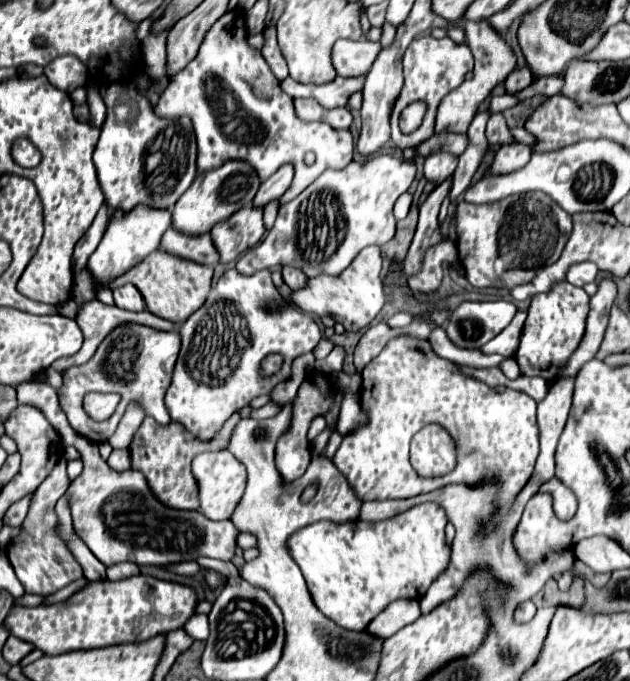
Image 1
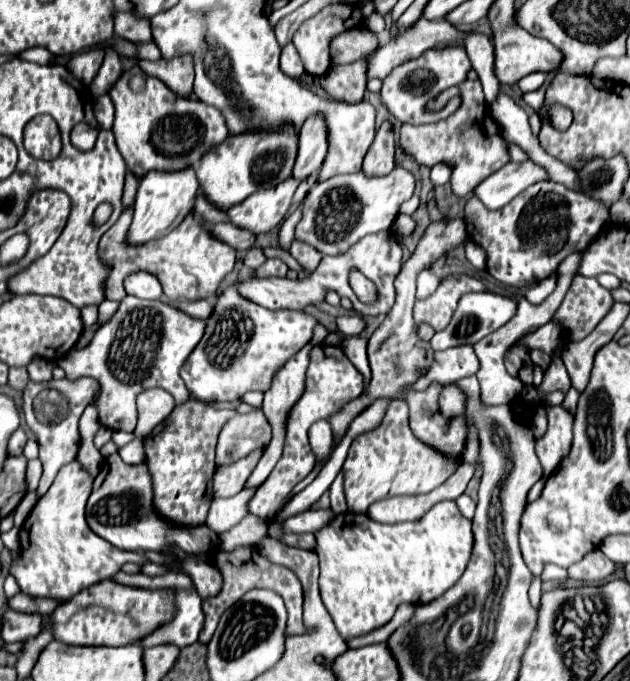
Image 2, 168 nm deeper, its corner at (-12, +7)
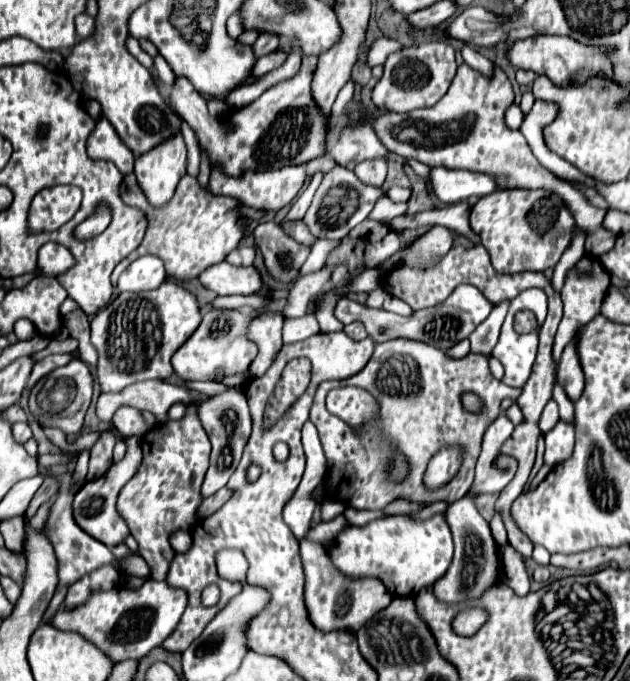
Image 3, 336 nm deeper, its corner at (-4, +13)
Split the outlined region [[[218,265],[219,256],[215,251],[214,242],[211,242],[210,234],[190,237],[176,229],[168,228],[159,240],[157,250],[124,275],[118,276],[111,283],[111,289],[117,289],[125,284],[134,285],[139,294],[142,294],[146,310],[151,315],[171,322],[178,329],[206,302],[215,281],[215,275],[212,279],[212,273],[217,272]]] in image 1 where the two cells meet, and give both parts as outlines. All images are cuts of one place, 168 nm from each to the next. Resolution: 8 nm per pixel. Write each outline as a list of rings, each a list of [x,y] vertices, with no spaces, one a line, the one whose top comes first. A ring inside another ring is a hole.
[[[168,228],[159,240],[157,250],[203,266],[216,268],[219,265],[219,256],[214,242],[211,242],[210,234],[190,237],[176,229]]]
[[[155,250],[153,254],[145,257],[144,261],[126,271],[124,275],[118,276],[111,283],[111,289],[117,289],[125,284],[134,285],[139,294],[142,294],[146,310],[151,315],[171,322],[178,329],[190,315],[198,311],[206,302],[207,295],[214,285],[215,275],[212,279],[214,272],[217,272],[216,268],[187,262],[186,259],[175,258],[174,255],[167,254],[165,251]]]

